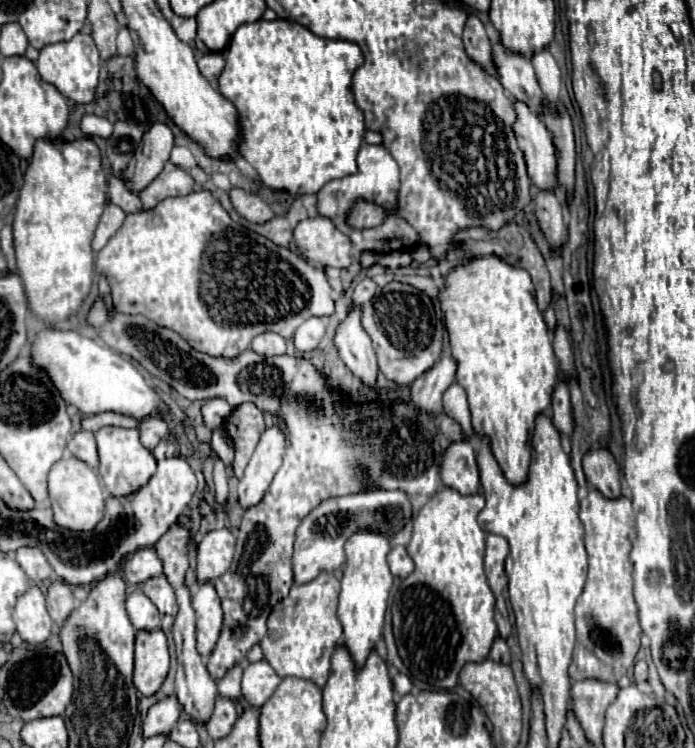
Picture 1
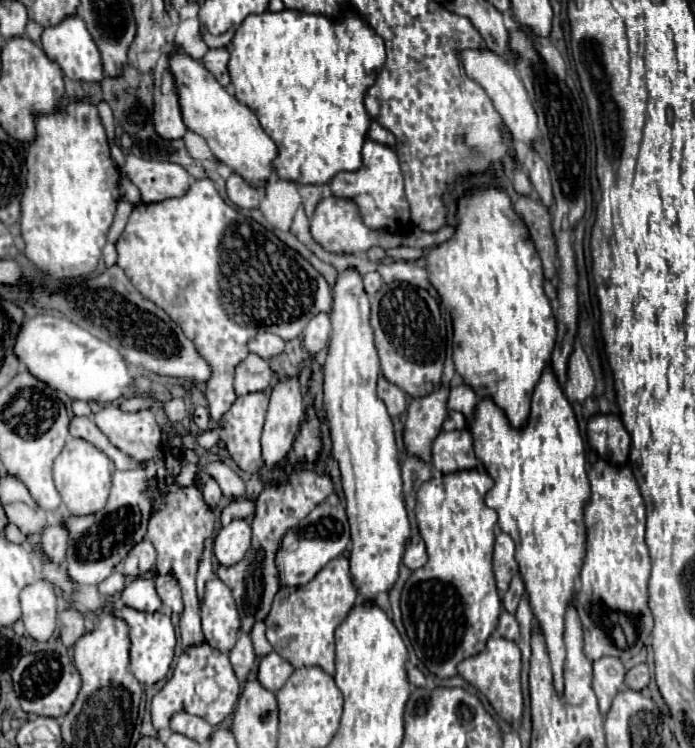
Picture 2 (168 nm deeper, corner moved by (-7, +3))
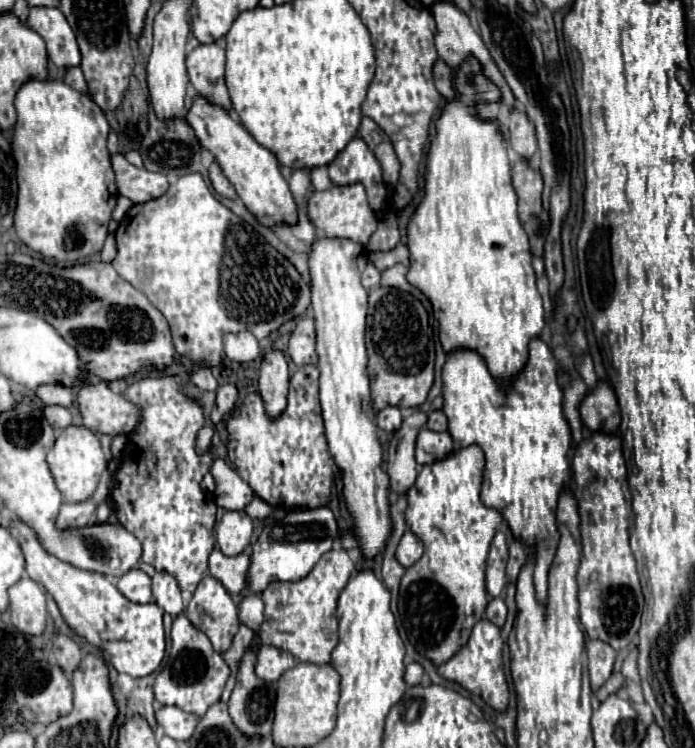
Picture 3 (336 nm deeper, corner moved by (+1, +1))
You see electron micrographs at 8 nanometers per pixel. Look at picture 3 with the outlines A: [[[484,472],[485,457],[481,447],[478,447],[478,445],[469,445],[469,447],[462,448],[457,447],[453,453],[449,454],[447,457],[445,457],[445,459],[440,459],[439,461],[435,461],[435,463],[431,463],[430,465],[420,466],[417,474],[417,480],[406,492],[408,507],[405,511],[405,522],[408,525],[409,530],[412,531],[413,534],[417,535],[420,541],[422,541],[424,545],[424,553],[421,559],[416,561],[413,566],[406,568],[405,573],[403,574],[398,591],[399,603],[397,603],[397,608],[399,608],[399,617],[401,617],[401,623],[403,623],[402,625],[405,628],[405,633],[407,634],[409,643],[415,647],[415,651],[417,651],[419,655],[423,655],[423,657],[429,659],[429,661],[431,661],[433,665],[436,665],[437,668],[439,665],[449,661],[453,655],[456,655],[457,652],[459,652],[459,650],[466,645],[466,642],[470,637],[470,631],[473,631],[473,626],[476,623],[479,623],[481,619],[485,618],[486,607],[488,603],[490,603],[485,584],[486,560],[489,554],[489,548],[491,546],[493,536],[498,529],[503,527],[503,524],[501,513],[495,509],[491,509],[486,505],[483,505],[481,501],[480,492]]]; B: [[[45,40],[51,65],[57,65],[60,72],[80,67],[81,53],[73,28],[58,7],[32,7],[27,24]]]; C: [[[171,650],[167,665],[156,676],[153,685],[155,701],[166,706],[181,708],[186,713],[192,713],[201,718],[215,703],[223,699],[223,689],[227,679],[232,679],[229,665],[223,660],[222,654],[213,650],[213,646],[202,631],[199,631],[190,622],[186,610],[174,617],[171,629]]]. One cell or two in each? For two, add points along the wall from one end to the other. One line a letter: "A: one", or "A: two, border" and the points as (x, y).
A: one
B: one
C: one

